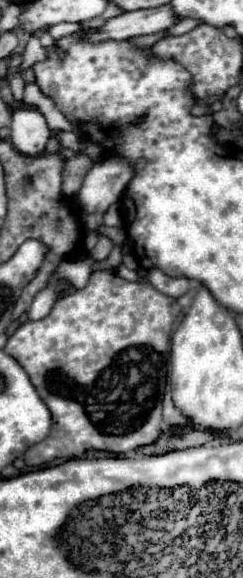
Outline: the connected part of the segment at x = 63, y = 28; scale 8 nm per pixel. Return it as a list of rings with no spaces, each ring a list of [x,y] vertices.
[[[57,23],[53,27],[49,27],[49,33],[53,35],[53,39],[59,39],[59,37],[65,37],[65,35],[71,35],[75,31],[79,31],[81,25],[77,23]]]

